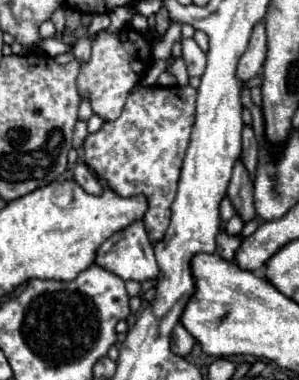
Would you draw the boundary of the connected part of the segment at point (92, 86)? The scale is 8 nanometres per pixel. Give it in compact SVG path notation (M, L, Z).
M126 27L118 33L100 31L92 41L90 61L82 63L76 79L80 97L82 99L88 97L92 111L100 115L104 121L114 121L120 117L130 91L140 81L150 63L152 63L152 41L146 39L146 35L138 33L132 27Z

